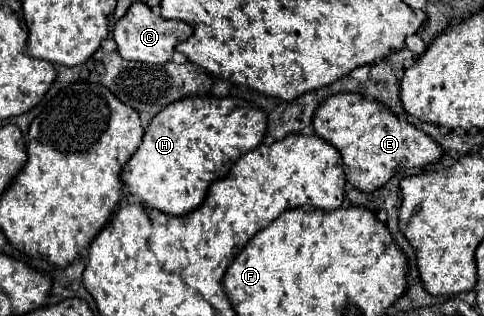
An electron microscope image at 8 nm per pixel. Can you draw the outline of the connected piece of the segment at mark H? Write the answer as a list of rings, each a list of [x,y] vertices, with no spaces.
[[[186,97],[164,107],[148,125],[144,141],[122,167],[120,179],[130,195],[146,207],[168,215],[194,211],[208,187],[224,177],[242,153],[260,145],[266,131],[266,115],[242,99]]]

